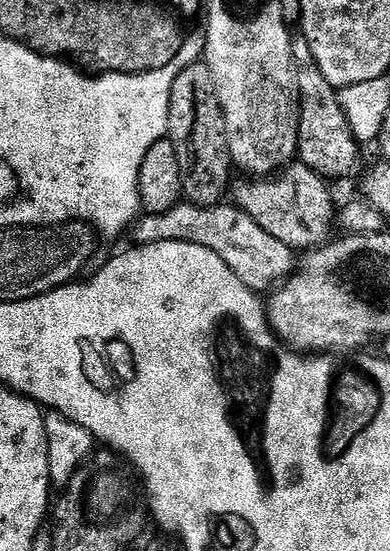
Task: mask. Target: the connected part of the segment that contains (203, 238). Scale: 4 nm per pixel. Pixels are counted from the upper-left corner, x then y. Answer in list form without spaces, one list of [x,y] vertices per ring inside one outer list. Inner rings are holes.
[[[182,201],[167,209],[167,213],[138,218],[131,228],[132,235],[132,242],[137,245],[183,241],[209,249],[254,293],[262,293],[261,291],[265,290],[268,292],[274,285],[280,284],[295,266],[295,253],[290,247],[283,245],[283,241],[275,241],[275,237],[271,237],[269,233],[263,233],[263,229],[259,229],[259,225],[255,225],[255,221],[251,221],[245,211],[232,205],[197,207],[194,203]]]

